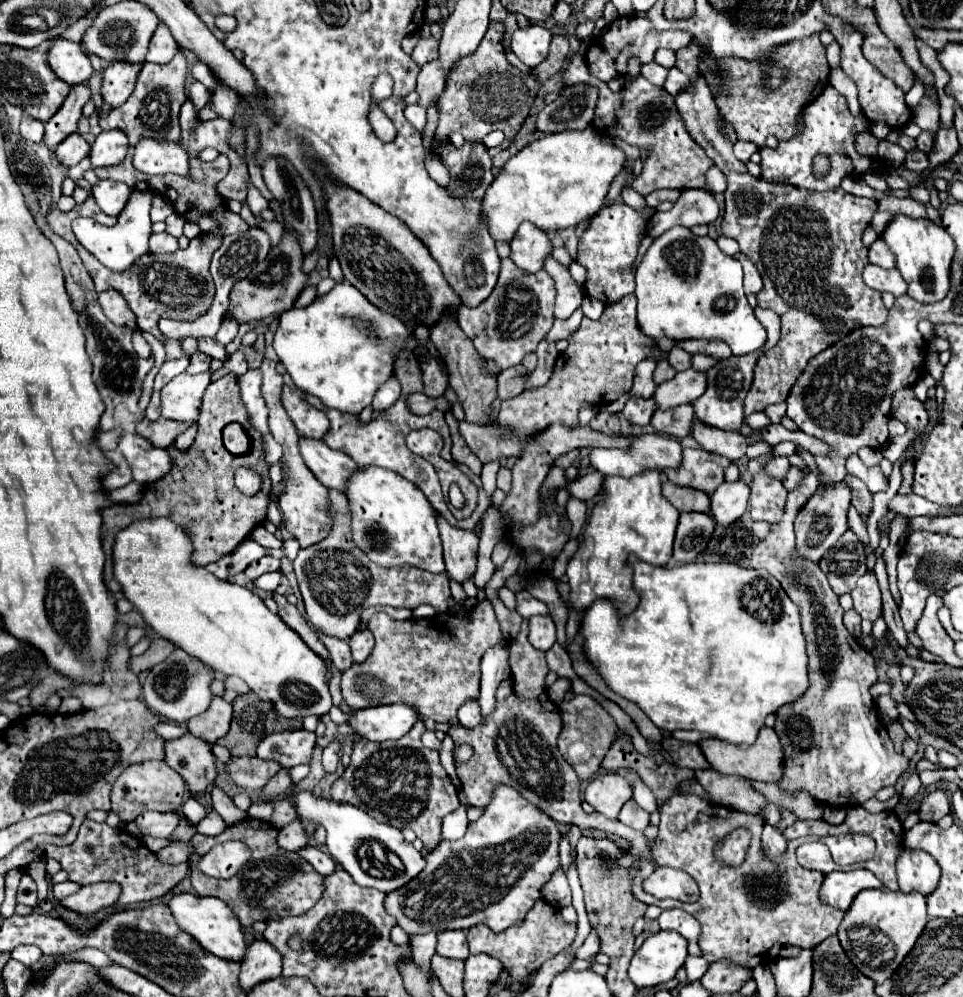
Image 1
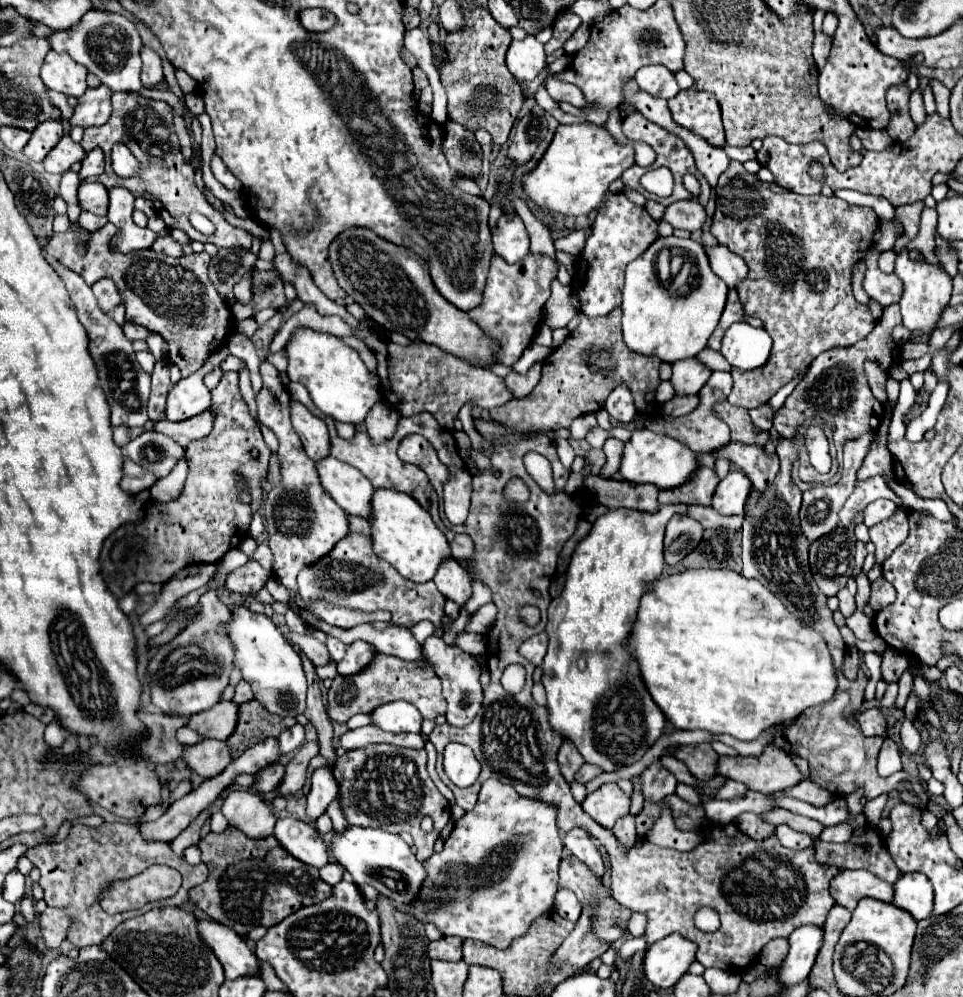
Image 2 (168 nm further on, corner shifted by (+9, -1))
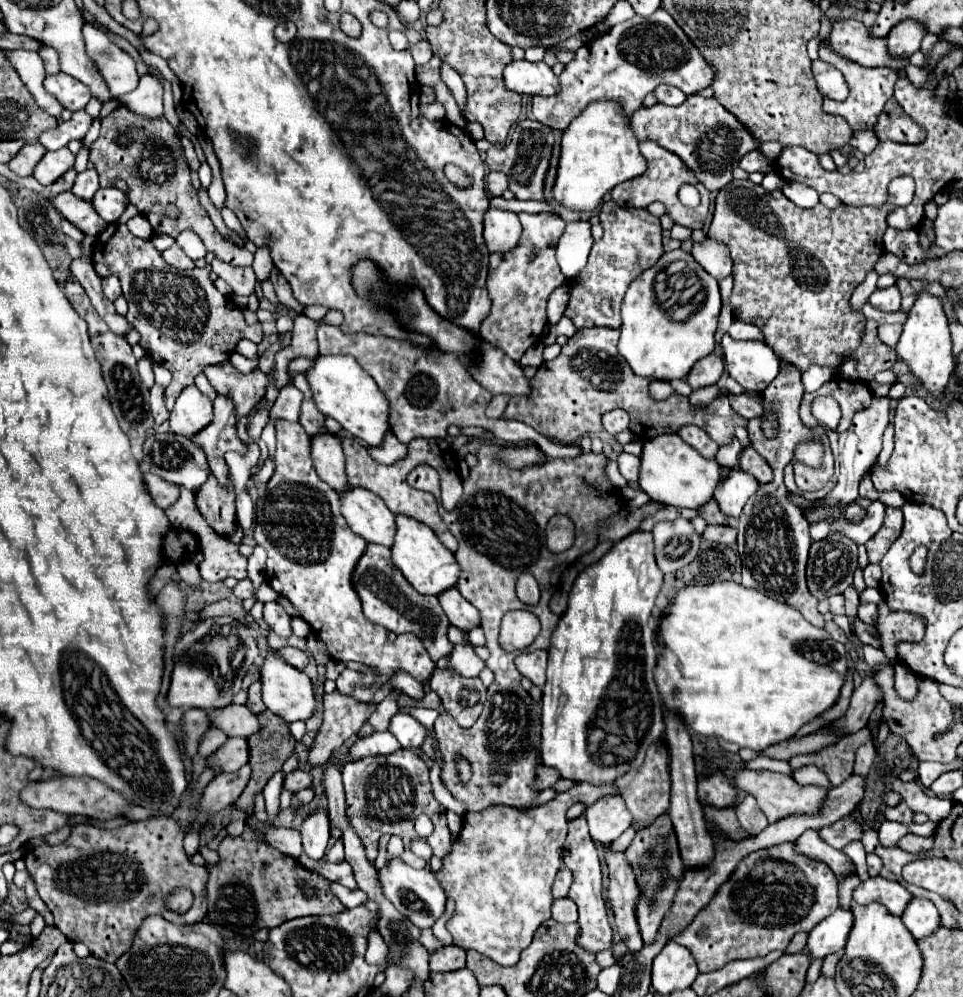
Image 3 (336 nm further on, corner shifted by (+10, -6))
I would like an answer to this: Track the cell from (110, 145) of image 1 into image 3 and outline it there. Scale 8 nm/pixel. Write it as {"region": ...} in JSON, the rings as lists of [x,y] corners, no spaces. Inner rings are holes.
{"region":[[[86,169],[86,171],[78,173],[78,177],[74,181],[74,187],[72,187],[72,193],[82,197],[82,199],[92,199],[96,191],[98,191],[98,173],[96,173],[96,169]]]}

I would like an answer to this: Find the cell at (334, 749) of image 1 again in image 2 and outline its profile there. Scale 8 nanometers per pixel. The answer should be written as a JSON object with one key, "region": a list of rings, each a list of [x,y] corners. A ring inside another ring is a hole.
{"region":[[[321,766],[311,776],[311,792],[307,794],[307,818],[315,822],[327,812],[327,806],[337,796],[337,784],[331,776],[331,770]]]}

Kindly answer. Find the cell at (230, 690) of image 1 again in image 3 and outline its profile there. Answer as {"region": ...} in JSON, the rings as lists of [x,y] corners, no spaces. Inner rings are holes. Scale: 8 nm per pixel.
{"region":[[[258,681],[248,687],[248,701],[246,701],[246,707],[248,707],[252,713],[260,713],[260,711],[266,709],[264,703],[262,703],[262,699],[260,699],[260,683],[258,683]]]}

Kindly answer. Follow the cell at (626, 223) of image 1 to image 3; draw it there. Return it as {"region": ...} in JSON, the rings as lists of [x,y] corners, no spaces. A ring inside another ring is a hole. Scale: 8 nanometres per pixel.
{"region":[[[614,201],[604,203],[600,213],[600,223],[604,235],[592,245],[588,265],[572,279],[572,293],[566,317],[572,319],[576,327],[620,327],[620,303],[626,287],[636,279],[646,267],[652,267],[664,253],[662,249],[662,227],[660,219],[650,215],[646,209],[620,207]]]}

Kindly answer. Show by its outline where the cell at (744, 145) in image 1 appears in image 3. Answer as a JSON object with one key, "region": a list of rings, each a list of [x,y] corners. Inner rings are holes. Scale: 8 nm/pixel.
{"region":[[[750,151],[750,153],[746,153],[746,155],[742,157],[740,167],[742,167],[744,171],[748,171],[748,173],[752,173],[752,171],[768,173],[768,171],[772,169],[772,161],[768,161],[766,157],[762,157],[760,151]]]}

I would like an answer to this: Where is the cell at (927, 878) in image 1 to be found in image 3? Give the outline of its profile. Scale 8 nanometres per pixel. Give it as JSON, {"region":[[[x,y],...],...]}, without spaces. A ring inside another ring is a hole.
{"region":[[[912,897],[902,913],[902,921],[916,939],[922,939],[930,935],[930,931],[936,931],[940,925],[940,915],[930,899]]]}

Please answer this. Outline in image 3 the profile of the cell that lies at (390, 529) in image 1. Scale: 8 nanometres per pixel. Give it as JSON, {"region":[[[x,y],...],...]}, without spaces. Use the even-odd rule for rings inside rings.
{"region":[[[396,515],[396,537],[390,547],[392,563],[402,571],[408,583],[422,595],[440,595],[448,587],[456,585],[458,579],[458,563],[454,553],[448,551],[434,531],[422,521],[416,521],[408,515]]]}

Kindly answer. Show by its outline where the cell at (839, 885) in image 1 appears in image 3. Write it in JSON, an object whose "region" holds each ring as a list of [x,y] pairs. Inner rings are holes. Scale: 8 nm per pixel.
{"region":[[[880,875],[868,877],[854,889],[854,901],[860,905],[868,903],[880,903],[884,905],[892,915],[902,915],[906,903],[910,901],[910,893],[896,881],[884,879]]]}

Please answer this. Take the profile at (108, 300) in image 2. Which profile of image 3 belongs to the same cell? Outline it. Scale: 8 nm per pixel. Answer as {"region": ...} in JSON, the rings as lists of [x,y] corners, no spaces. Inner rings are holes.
{"region":[[[104,277],[102,279],[102,291],[104,291],[104,295],[108,297],[108,301],[116,301],[120,295],[122,295],[122,291],[120,291],[120,283],[118,283],[118,277]]]}

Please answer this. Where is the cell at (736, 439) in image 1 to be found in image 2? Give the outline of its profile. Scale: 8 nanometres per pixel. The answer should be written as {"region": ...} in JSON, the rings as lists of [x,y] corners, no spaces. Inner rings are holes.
{"region":[[[731,442],[713,456],[727,456],[731,462],[735,462],[753,482],[755,490],[765,490],[779,472],[779,458],[775,454],[767,454],[763,446],[759,448],[753,444]]]}

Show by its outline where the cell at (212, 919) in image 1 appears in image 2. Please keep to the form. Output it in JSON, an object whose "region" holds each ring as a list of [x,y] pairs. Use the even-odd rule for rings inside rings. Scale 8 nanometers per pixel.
{"region":[[[199,920],[199,934],[213,948],[215,956],[223,964],[227,980],[261,974],[257,956],[251,952],[245,940],[235,934],[235,930],[217,922]]]}

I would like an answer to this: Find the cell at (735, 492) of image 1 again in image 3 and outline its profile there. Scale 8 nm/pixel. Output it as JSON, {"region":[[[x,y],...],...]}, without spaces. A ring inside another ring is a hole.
{"region":[[[734,467],[718,483],[718,487],[714,491],[714,499],[718,501],[722,513],[728,515],[728,519],[732,521],[732,519],[738,519],[744,503],[754,495],[756,489],[758,489],[758,481],[752,475]]]}

